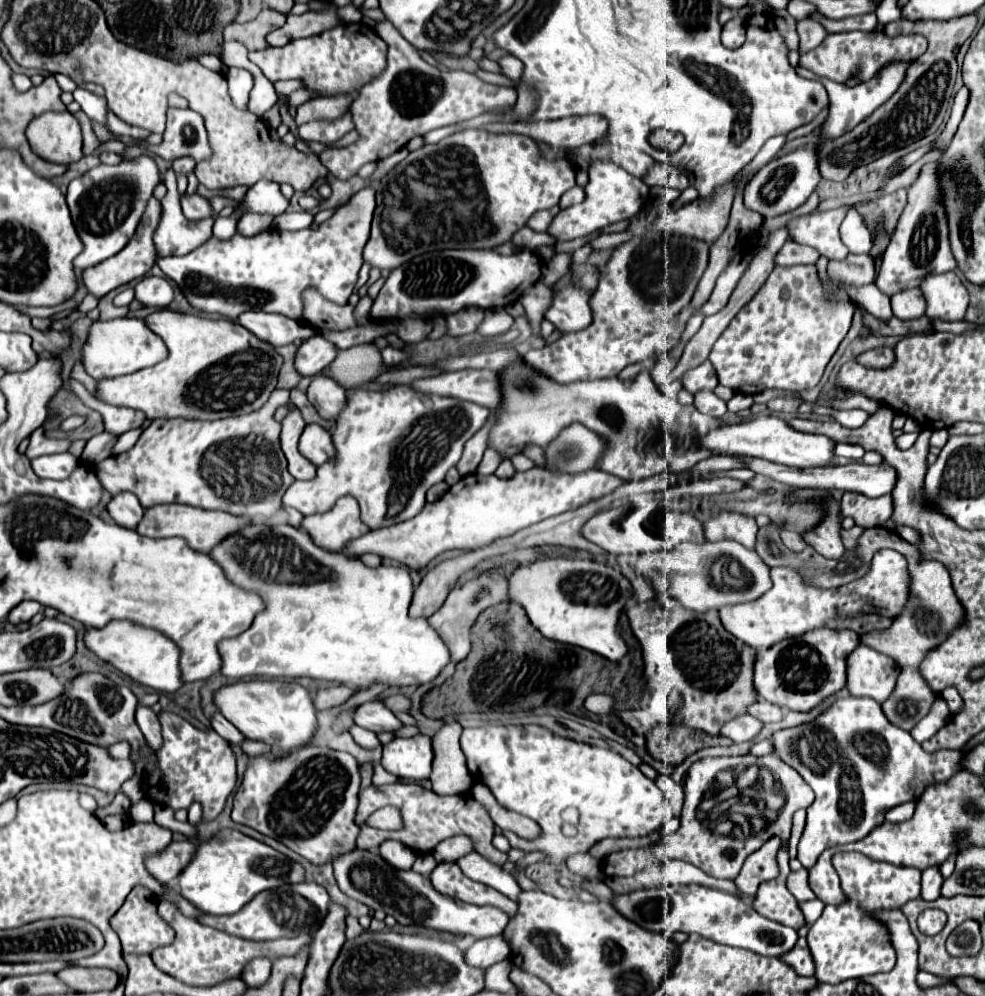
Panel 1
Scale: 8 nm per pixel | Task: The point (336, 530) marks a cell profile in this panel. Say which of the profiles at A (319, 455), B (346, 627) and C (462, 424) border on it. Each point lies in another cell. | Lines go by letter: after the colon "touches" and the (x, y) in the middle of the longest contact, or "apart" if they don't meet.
A: apart
B: touches (316, 544)
C: touches (334, 506)

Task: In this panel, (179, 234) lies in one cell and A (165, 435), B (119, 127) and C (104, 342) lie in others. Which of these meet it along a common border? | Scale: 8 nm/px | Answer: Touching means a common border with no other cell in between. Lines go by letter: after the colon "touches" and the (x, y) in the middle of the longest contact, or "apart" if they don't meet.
A: apart
B: apart
C: apart

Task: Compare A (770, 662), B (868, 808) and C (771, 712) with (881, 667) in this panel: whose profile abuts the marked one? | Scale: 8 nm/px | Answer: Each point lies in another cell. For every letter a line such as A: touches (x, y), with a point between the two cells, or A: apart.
A: touches (846, 665)
B: touches (868, 697)
C: apart

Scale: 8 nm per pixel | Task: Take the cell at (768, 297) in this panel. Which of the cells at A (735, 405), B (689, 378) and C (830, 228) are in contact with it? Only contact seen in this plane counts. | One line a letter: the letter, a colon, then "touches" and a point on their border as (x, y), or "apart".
A: touches (743, 392)
B: touches (715, 370)
C: touches (841, 259)

